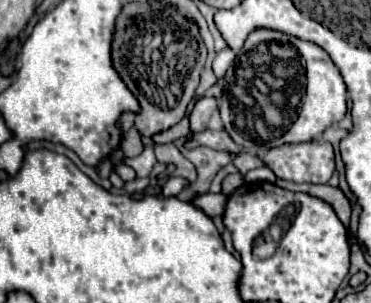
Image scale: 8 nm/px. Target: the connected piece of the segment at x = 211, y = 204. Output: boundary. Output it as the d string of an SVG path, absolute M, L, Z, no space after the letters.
M206 193L202 197L198 197L194 201L196 207L200 207L206 215L222 215L224 213L224 207L226 207L226 197L220 193L220 195L214 195L214 193Z

